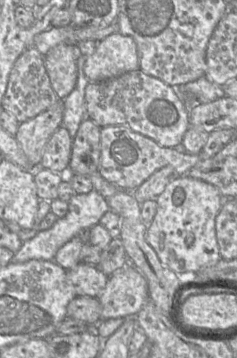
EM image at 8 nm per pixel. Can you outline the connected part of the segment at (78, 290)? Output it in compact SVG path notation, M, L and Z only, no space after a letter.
M79 263L75 267L66 270L66 276L77 296L90 297L98 297L104 290L109 278L96 265L85 263Z

